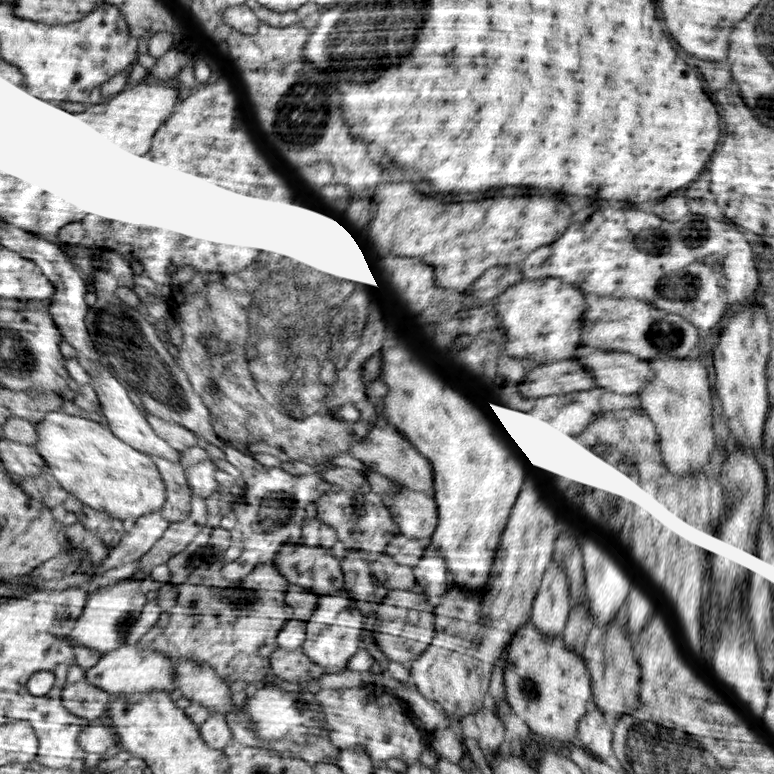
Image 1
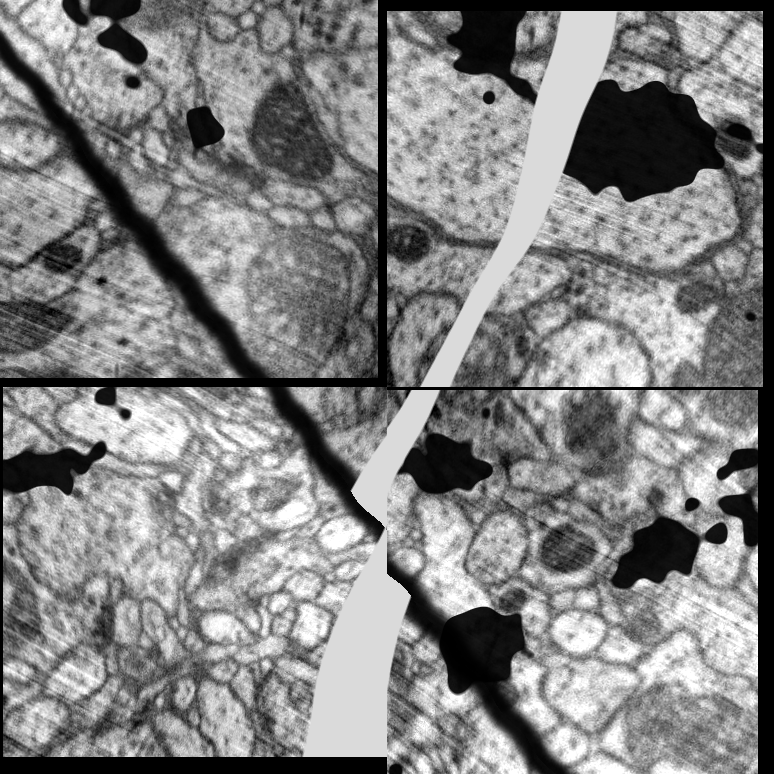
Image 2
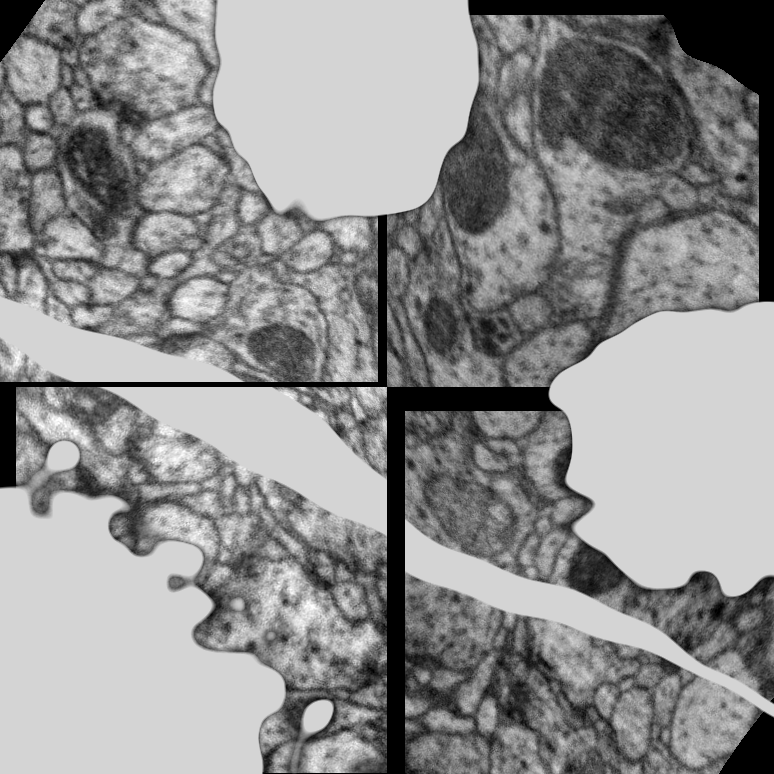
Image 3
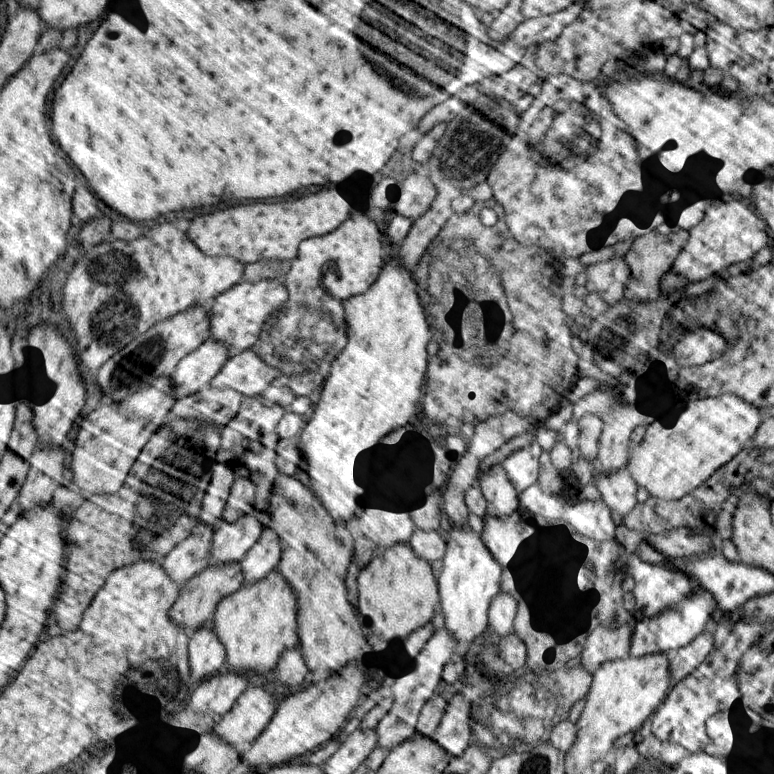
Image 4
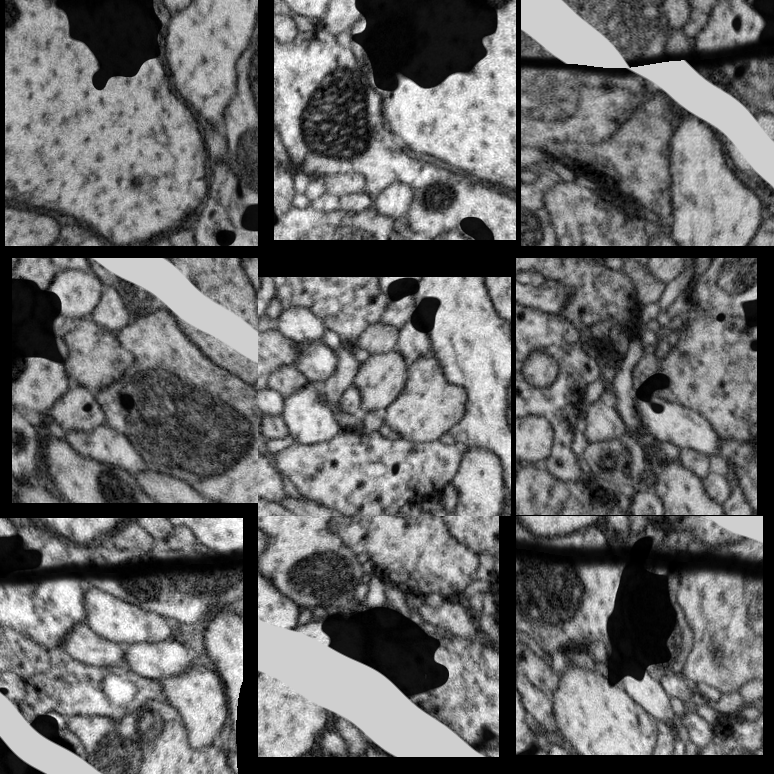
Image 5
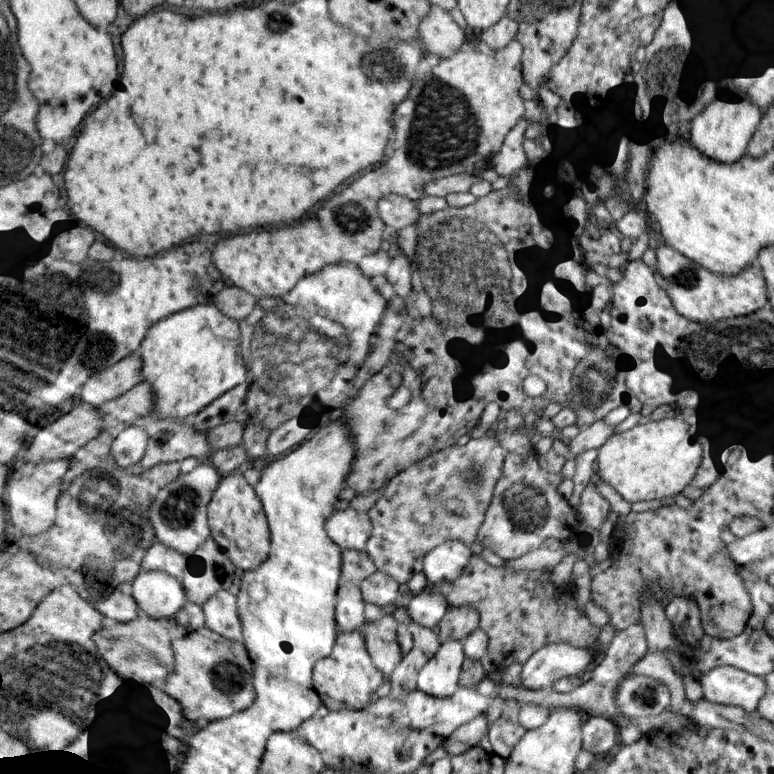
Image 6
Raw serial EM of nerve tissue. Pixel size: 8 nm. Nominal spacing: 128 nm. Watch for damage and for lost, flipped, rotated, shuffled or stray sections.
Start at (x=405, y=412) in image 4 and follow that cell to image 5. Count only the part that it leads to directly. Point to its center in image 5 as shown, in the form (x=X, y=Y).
(x=476, y=349)

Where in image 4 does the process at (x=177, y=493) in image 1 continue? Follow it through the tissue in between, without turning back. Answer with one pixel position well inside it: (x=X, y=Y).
(x=619, y=420)

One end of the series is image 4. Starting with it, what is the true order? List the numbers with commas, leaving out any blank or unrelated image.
4, 1, 5, 6, 2, 3

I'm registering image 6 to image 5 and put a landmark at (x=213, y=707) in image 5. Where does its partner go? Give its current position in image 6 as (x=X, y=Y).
(x=37, y=489)

